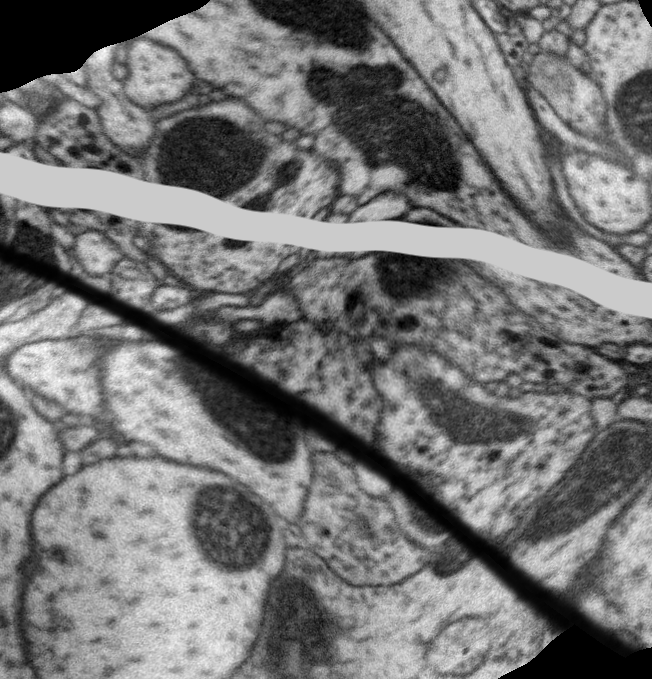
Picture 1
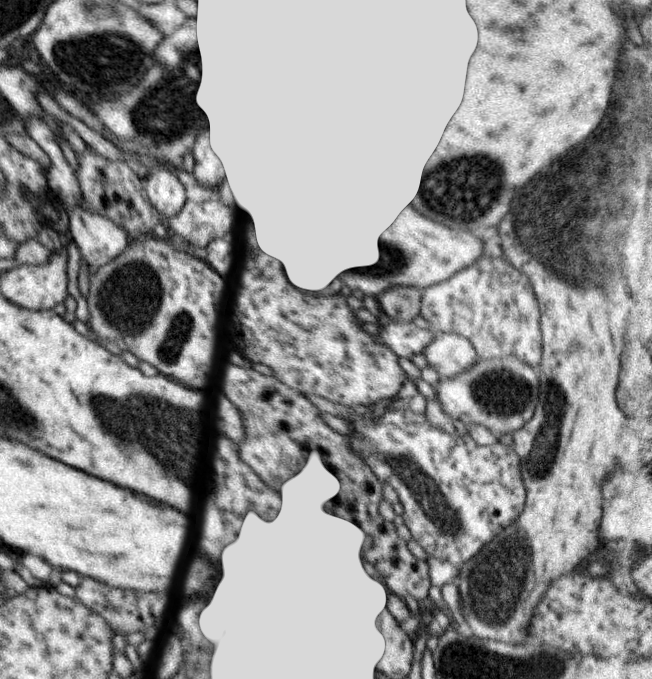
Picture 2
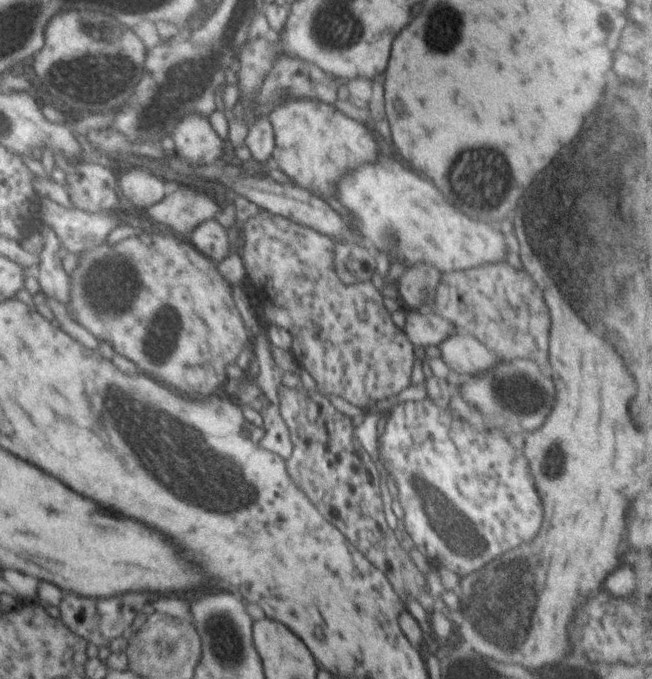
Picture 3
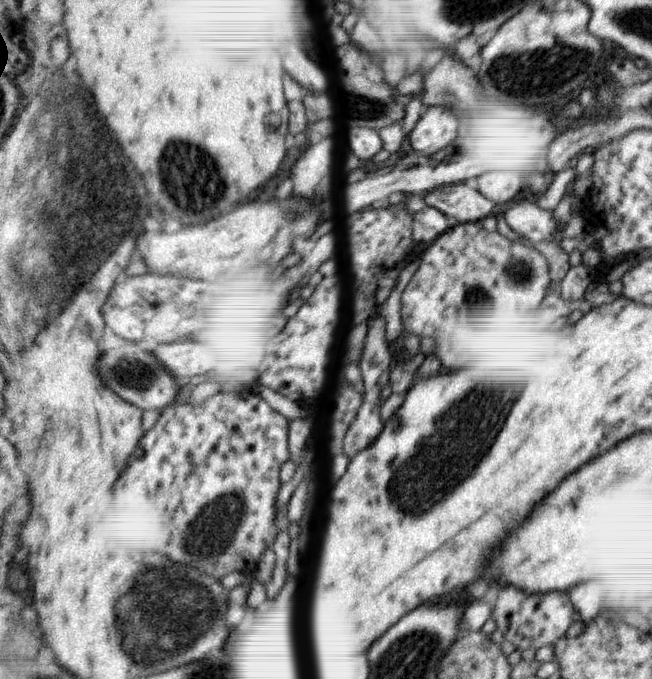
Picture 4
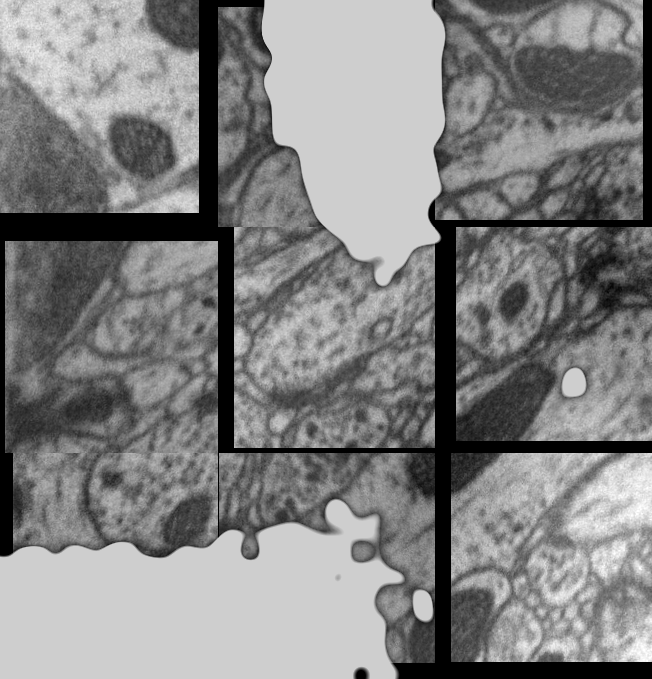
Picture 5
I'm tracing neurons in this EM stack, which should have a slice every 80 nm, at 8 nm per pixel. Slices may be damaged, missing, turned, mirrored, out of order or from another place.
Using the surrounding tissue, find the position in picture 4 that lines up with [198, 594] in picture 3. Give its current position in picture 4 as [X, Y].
[435, 619]

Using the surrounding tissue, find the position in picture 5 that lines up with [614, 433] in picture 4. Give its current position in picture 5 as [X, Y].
[649, 422]

